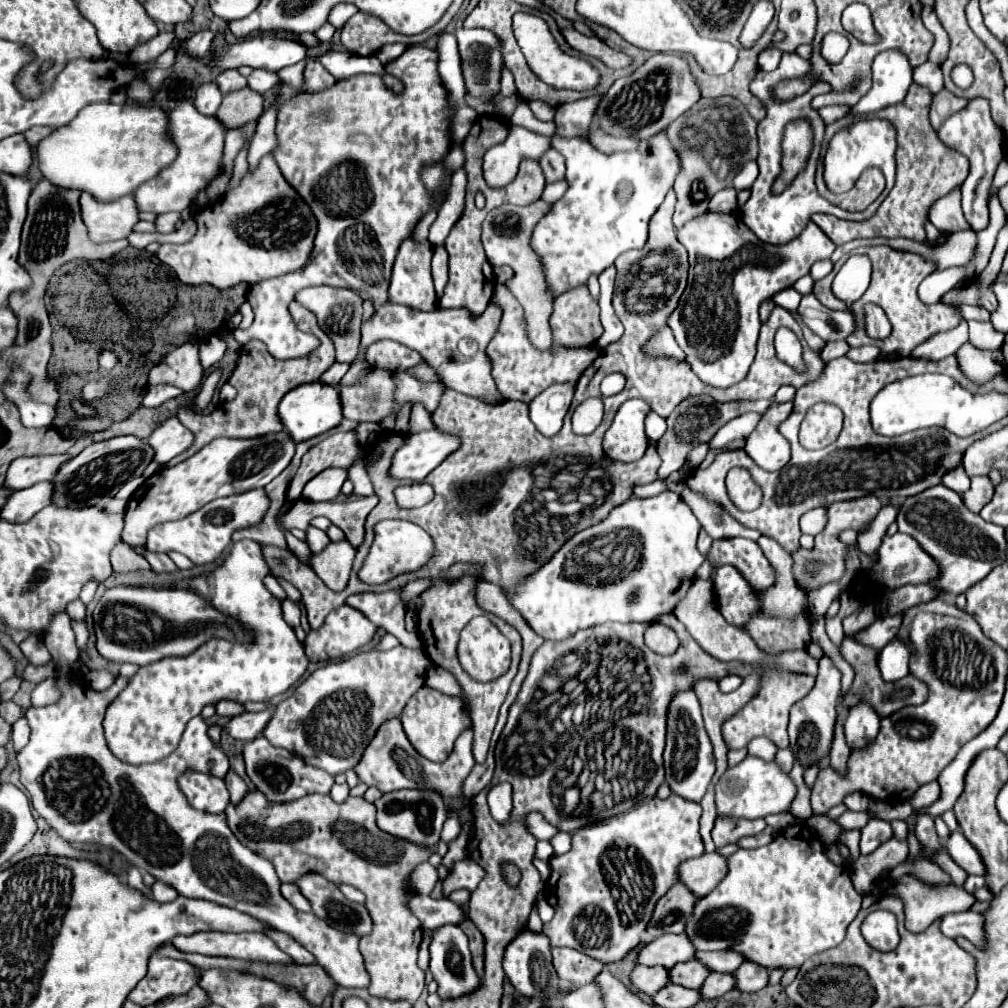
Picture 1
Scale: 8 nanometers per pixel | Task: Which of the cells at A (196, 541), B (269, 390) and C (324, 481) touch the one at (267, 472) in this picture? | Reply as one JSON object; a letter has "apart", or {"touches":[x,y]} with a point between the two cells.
{"A":{"touches":[199,509]},"B":{"touches":[221,437]},"C":"apart"}

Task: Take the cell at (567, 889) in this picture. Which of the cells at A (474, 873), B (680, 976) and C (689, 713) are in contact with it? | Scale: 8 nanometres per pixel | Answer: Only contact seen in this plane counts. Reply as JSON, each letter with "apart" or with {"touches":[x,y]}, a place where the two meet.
{"A":"apart","B":"apart","C":{"touches":[684,798]}}

